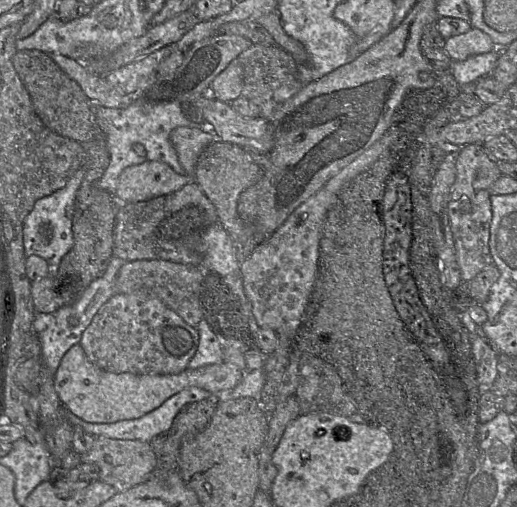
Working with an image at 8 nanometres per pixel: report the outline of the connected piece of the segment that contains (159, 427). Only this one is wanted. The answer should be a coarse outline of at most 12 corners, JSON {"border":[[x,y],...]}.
{"border":[[188,387],[136,419],[86,422],[65,419],[94,437],[150,442],[170,429],[184,406],[209,397]]}

